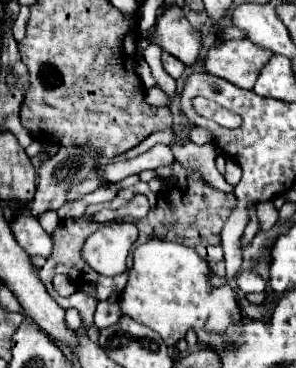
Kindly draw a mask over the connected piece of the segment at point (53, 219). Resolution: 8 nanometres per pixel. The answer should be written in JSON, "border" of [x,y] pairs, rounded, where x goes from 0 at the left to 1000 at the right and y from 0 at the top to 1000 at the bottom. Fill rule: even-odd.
{"border":[[[155,573],[155,579],[142,579],[128,590],[128,601],[135,601],[135,611],[149,617],[155,633],[176,633],[189,622],[189,611],[196,611],[196,584],[182,573]]]}

